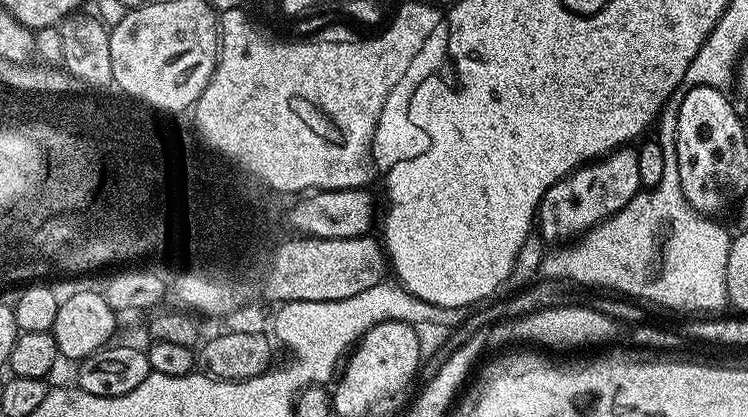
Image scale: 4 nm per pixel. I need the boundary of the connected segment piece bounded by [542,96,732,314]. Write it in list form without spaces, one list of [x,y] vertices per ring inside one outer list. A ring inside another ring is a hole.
[[[673,96],[665,102],[660,115],[656,119],[655,129],[658,130],[656,143],[662,147],[663,161],[665,169],[662,170],[662,182],[657,188],[641,190],[635,198],[628,203],[625,208],[618,210],[618,214],[614,214],[611,220],[604,220],[600,224],[595,224],[593,228],[588,229],[575,242],[569,243],[567,246],[560,246],[557,252],[549,251],[545,255],[542,265],[542,272],[545,277],[561,280],[563,282],[571,282],[576,284],[585,284],[588,288],[609,288],[612,292],[621,292],[624,296],[633,296],[636,300],[649,300],[652,304],[661,304],[664,308],[673,308],[676,312],[704,312],[700,314],[720,314],[729,307],[728,295],[726,294],[726,262],[730,262],[730,246],[732,245],[732,236],[722,225],[719,219],[705,216],[704,213],[694,210],[694,206],[690,206],[690,202],[686,202],[686,198],[682,194],[682,182],[678,171],[678,154],[677,154],[677,132],[678,132],[678,110],[680,109],[679,97]],[[616,224],[640,224],[640,228],[616,228]]]

